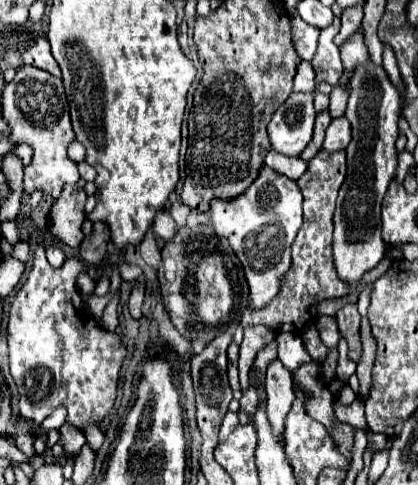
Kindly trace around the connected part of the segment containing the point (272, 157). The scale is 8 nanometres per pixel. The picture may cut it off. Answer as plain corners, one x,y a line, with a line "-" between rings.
271,149
267,153
265,165
271,167
273,171
281,173
281,175
287,175
289,179
299,179
307,169
307,163
301,161
301,157
287,157
287,155
277,153
275,149

